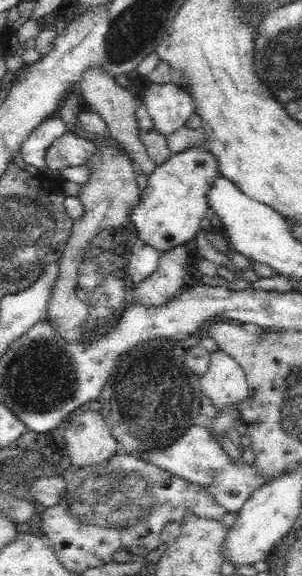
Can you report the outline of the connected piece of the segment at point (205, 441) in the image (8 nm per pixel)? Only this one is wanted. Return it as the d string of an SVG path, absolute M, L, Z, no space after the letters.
M199 423L188 427L183 436L172 441L166 448L138 452L137 456L165 469L166 472L170 472L174 476L183 477L186 481L197 483L216 500L217 504L220 504L231 514L237 512L244 501L256 489L260 488L260 485L264 485L269 480L274 479L276 475L282 475L282 473L260 475L254 467L250 467L248 464L237 465L232 462L219 442L210 436L210 432L204 428L204 425Z

